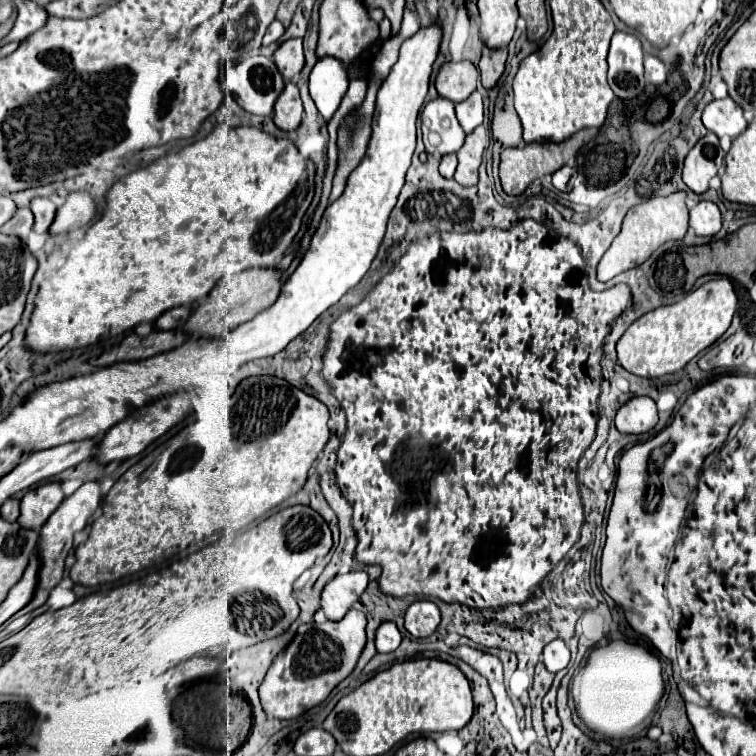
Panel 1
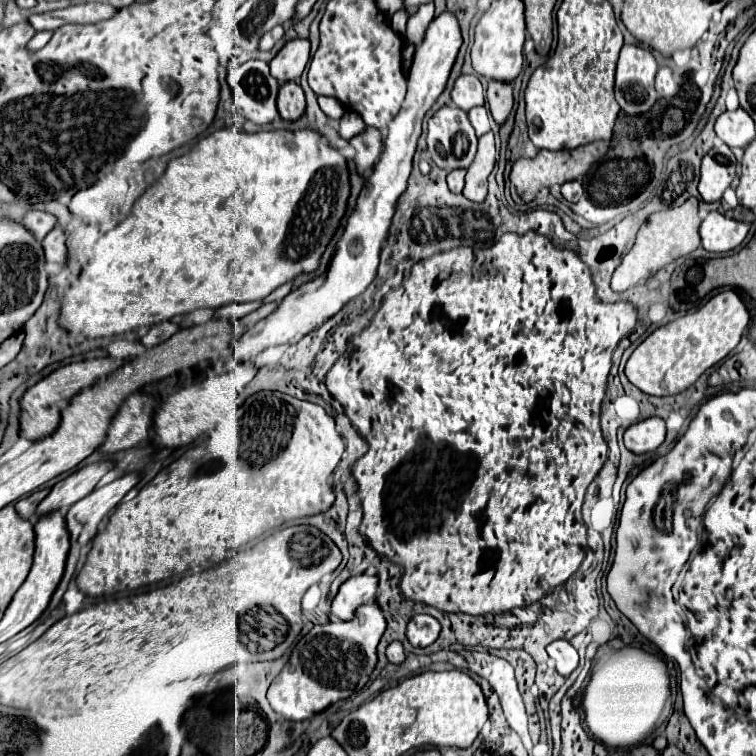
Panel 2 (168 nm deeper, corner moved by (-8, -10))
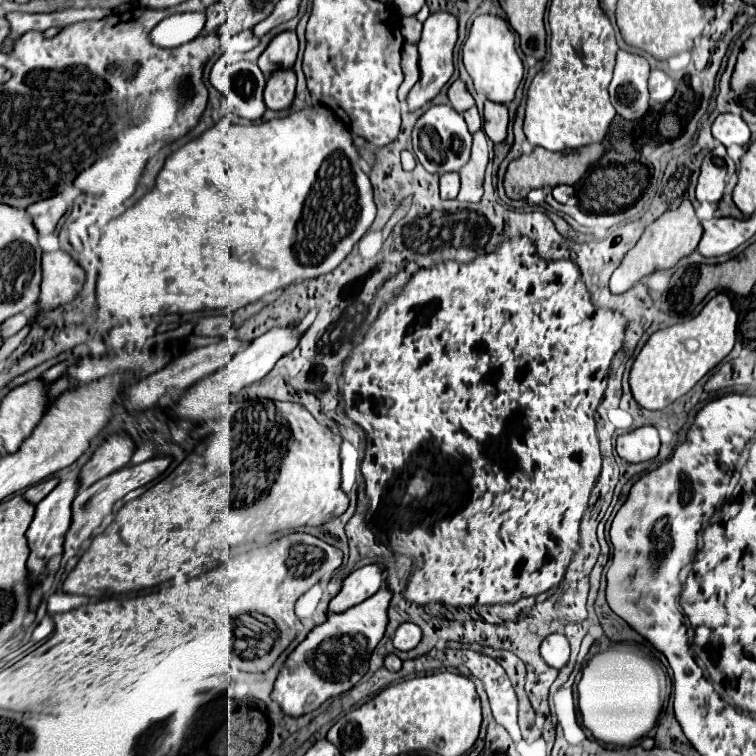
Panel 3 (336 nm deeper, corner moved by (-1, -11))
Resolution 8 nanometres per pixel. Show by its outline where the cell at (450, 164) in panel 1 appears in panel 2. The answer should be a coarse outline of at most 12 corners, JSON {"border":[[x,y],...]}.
{"border":[[453,170],[447,176],[451,192],[461,192],[465,170]]}

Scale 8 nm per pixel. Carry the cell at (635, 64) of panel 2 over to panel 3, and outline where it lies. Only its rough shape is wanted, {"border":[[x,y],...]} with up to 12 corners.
{"border":[[618,51],[610,99],[626,121],[648,111],[644,57]]}

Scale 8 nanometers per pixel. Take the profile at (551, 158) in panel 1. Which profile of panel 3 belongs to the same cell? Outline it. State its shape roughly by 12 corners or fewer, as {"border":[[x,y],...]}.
{"border":[[600,143],[570,153],[536,147],[508,165],[506,195],[574,185],[604,153]]}

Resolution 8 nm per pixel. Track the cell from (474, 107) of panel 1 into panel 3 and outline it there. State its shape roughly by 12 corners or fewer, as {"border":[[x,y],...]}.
{"border":[[476,107],[464,113],[470,133],[482,129],[482,117]]}

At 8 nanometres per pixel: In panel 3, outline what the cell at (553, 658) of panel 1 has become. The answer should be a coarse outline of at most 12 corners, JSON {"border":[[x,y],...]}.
{"border":[[562,633],[548,635],[540,645],[542,659],[562,669],[570,657]]}

